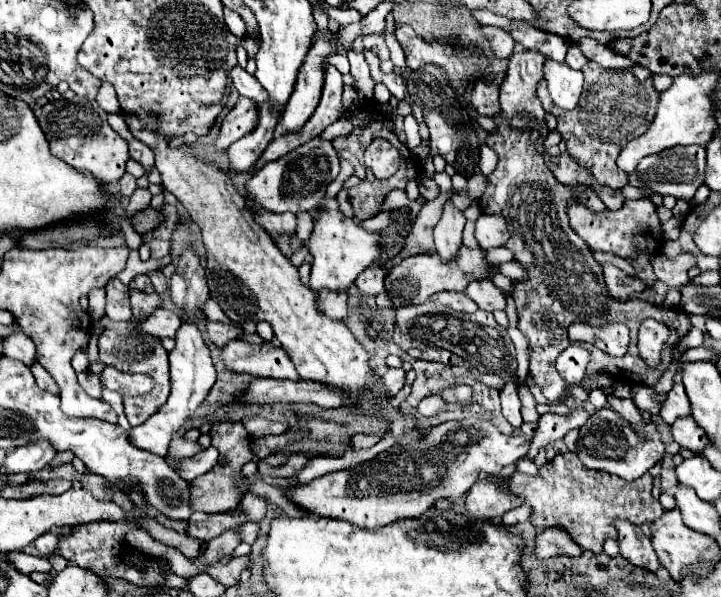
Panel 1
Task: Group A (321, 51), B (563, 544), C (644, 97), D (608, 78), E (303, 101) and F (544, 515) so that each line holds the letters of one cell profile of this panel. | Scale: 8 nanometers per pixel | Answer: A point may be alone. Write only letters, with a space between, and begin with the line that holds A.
A E
B
C D
F

